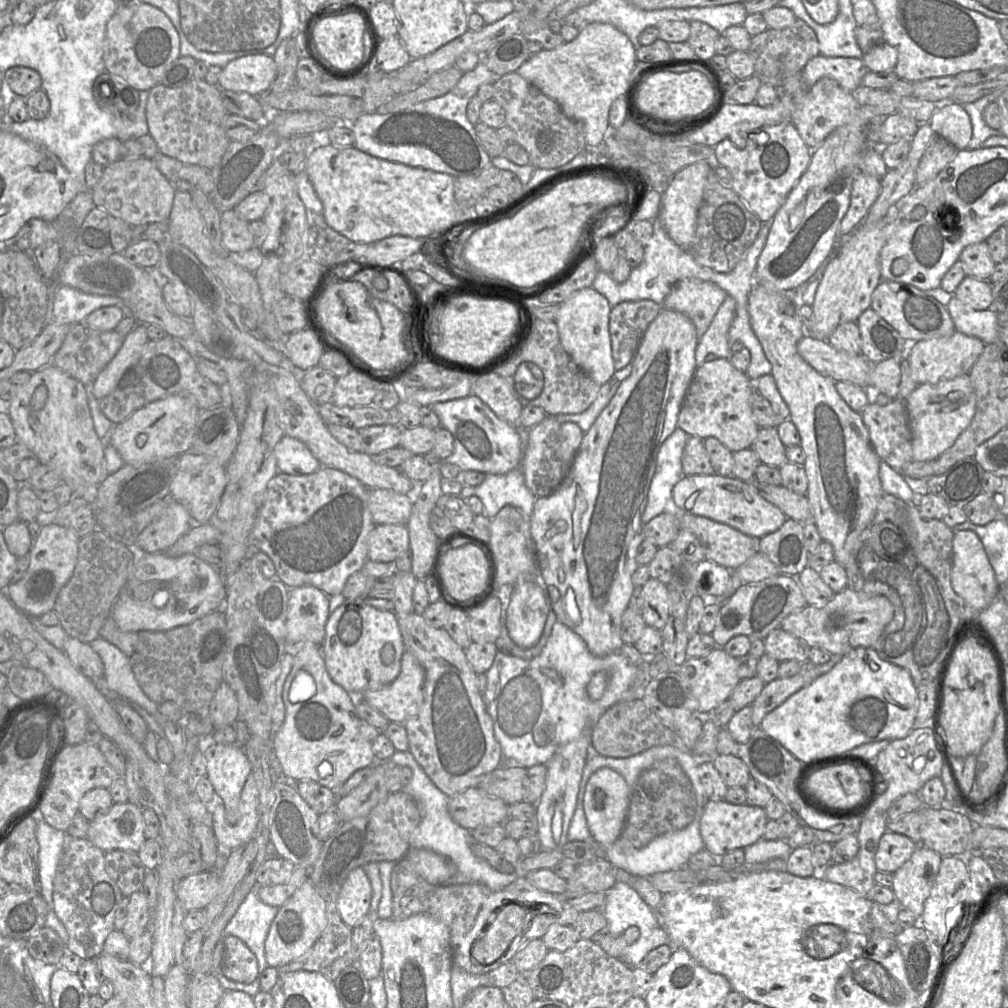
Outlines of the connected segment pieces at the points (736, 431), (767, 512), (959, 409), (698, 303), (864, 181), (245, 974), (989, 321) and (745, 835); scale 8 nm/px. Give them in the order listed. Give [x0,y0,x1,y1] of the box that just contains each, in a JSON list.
[[677,358,759,452],[671,474,787,538],[904,374,976,461],[662,279,726,339],[838,172,881,237],[221,936,258,984],[948,296,1000,344],[700,800,767,858]]

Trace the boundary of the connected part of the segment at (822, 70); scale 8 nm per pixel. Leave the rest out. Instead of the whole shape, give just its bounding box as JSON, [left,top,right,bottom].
[802,55,867,92]

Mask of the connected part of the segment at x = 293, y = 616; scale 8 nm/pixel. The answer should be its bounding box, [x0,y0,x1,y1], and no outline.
[286,586,330,645]

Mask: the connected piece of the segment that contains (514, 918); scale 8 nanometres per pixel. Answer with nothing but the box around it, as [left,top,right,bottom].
[471,903,526,965]

